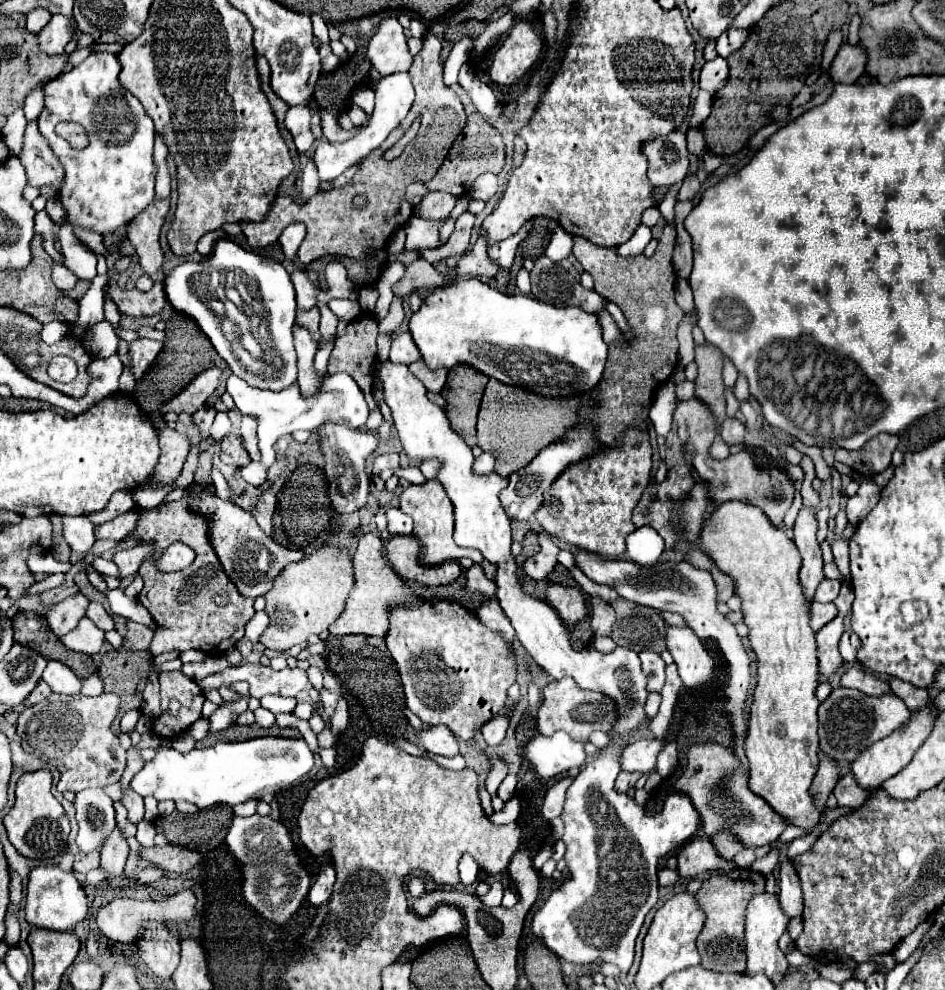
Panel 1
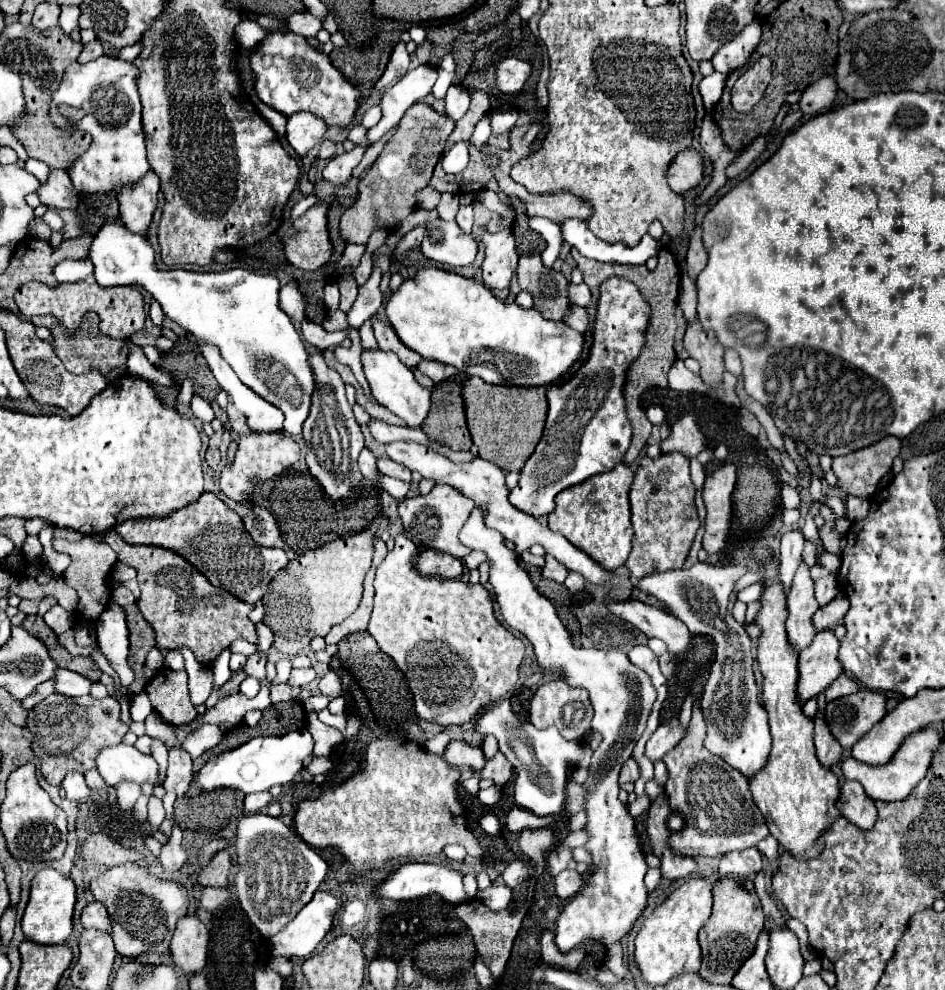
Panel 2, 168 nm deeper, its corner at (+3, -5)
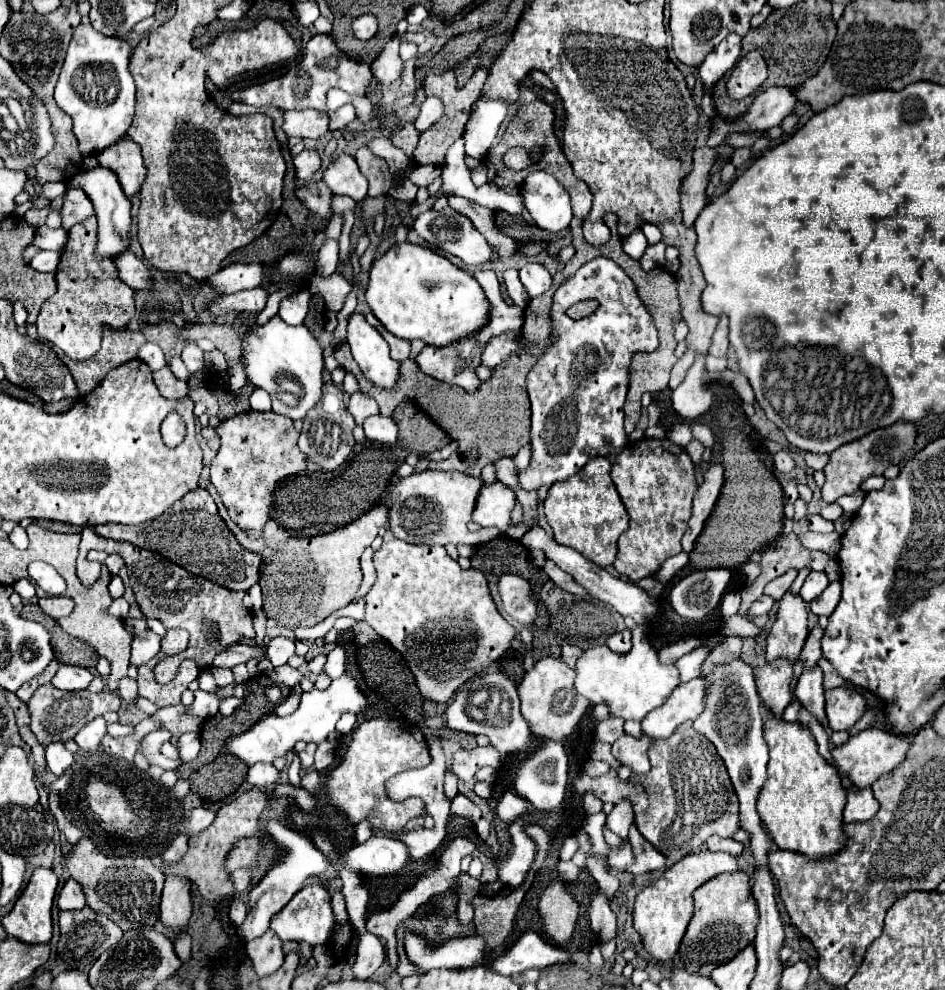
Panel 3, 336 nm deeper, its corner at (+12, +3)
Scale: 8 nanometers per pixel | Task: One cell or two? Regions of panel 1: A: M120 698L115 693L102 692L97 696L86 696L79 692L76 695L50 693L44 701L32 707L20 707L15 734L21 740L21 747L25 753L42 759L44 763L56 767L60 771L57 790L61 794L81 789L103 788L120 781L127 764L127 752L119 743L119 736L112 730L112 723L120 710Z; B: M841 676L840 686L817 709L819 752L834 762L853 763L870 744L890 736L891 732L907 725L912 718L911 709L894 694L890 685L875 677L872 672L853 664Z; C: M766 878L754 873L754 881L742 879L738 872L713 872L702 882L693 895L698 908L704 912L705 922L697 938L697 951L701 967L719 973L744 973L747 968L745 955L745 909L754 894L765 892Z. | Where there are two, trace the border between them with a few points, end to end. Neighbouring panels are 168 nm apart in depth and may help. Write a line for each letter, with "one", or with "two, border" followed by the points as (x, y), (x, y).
A: one
B: two, border (840, 686), (847, 686), (871, 695), (893, 693)
C: one

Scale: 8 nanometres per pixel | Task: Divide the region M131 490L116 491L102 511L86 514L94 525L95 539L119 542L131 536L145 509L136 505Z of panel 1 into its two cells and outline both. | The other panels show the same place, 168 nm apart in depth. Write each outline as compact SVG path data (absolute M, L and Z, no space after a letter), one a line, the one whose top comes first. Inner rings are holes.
M131 490L116 491L102 511L86 514L86 517L94 525L94 528L98 528L105 523L111 523L119 515L125 514L128 510L133 510L135 501L132 496Z
M135 504L133 510L128 510L125 514L119 515L111 523L105 523L95 528L95 539L114 542L126 539L128 536L131 536L133 529L136 528L144 510L140 505Z

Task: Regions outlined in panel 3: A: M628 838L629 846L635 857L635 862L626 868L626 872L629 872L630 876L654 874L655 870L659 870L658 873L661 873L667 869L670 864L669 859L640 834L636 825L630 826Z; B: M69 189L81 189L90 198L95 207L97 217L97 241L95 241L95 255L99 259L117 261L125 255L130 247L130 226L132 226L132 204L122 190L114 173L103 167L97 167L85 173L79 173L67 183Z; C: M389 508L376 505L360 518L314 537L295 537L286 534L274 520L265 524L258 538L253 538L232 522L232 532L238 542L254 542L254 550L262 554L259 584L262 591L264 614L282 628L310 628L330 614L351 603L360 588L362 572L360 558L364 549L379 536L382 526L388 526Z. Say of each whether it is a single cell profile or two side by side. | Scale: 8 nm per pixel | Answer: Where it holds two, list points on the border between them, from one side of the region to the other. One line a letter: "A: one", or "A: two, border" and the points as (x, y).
A: one
B: one
C: one

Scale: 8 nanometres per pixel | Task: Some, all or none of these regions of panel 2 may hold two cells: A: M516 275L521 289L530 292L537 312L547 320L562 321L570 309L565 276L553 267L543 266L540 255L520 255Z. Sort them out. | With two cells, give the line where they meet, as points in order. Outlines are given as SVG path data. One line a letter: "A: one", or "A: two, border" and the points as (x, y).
A: one

